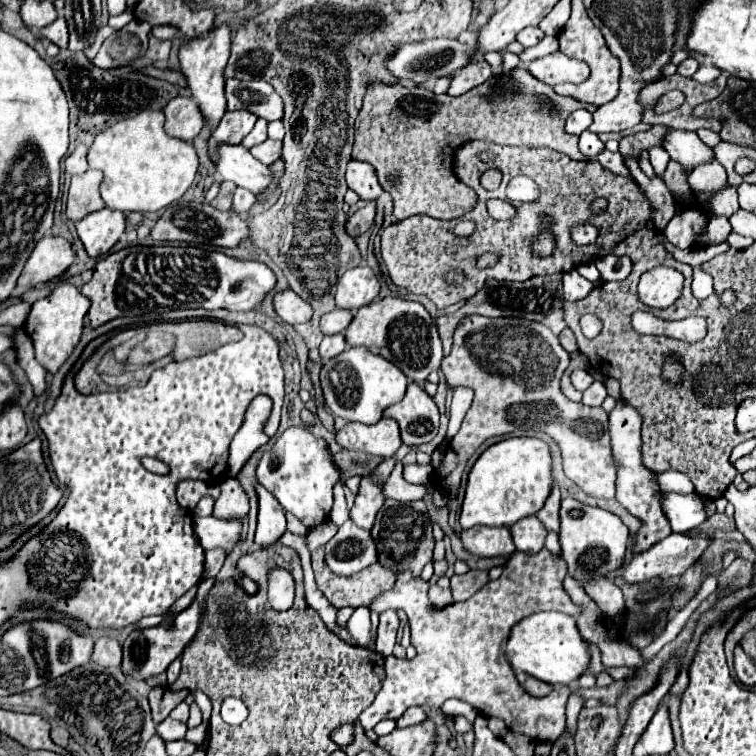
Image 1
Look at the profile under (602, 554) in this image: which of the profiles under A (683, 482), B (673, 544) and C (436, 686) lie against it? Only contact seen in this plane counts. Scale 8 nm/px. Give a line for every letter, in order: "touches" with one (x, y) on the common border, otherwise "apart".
A: apart
B: touches (615, 570)
C: touches (566, 564)

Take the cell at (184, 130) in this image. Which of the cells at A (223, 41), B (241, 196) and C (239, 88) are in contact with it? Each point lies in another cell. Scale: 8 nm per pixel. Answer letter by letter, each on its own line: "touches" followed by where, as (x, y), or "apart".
A: touches (198, 108)
B: apart
C: apart

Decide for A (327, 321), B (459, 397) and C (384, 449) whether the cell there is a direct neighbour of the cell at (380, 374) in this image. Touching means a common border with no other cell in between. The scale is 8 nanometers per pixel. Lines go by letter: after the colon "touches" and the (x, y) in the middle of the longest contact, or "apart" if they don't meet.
A: apart
B: apart
C: touches (363, 422)

